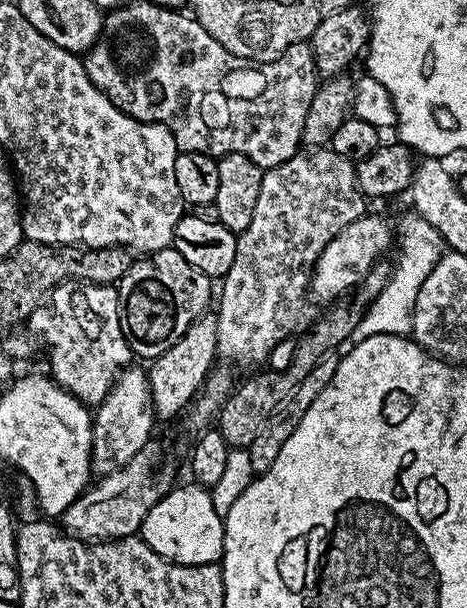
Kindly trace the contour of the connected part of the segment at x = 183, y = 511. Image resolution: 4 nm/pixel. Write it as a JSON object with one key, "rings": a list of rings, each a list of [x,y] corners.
{"rings":[[[189,484],[171,488],[148,511],[142,524],[144,539],[156,555],[177,565],[218,565],[224,547],[223,514],[216,511],[207,486]]]}

